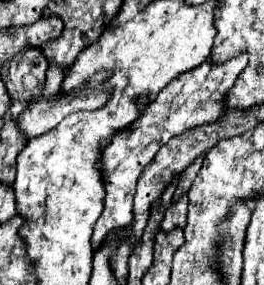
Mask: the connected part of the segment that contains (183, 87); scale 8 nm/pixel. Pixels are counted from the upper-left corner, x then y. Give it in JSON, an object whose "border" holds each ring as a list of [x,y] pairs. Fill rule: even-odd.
{"border":[[[239,53],[237,57],[215,65],[211,61],[205,61],[203,65],[189,69],[187,73],[181,73],[159,93],[145,113],[131,123],[129,129],[133,131],[121,131],[113,137],[113,141],[105,147],[103,151],[103,183],[105,183],[105,199],[103,199],[103,213],[99,215],[95,227],[93,227],[93,251],[97,251],[105,241],[107,235],[113,229],[125,229],[131,225],[133,219],[133,195],[135,195],[135,185],[143,169],[153,161],[155,153],[159,151],[161,145],[165,145],[171,137],[199,127],[203,123],[217,121],[223,115],[223,105],[227,91],[233,87],[237,75],[243,71],[247,65],[247,53]]]}

